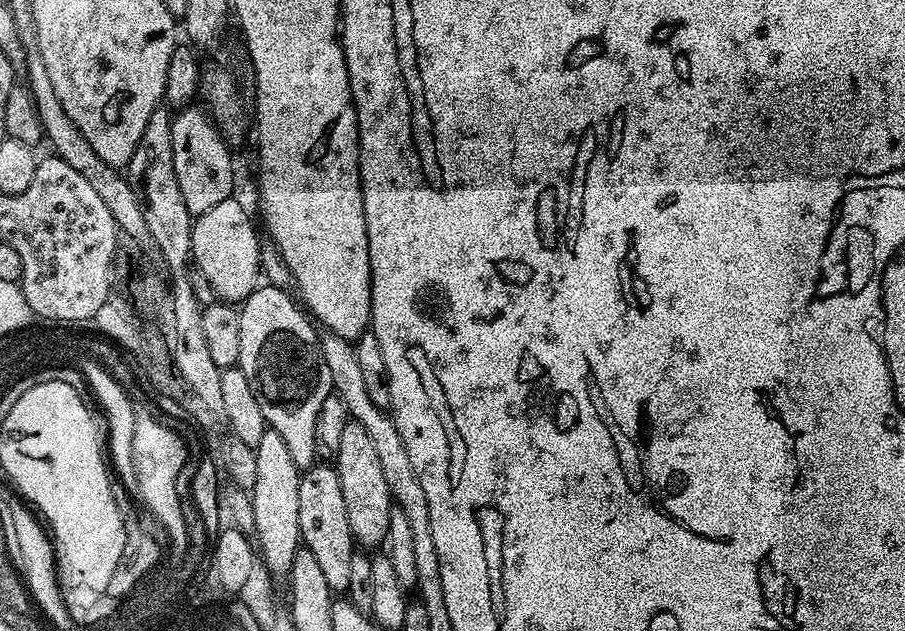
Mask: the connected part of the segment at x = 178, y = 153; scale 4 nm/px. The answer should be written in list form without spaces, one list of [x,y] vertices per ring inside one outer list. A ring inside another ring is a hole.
[[[189,106],[179,109],[172,116],[172,141],[174,142],[174,178],[182,190],[182,202],[194,218],[206,214],[218,202],[233,199],[232,187],[236,172],[232,169],[232,152],[229,141],[216,127],[216,121],[203,107]]]

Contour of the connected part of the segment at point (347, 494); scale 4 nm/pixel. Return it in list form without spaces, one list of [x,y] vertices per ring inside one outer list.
[[[349,422],[346,430],[342,430],[334,467],[342,482],[342,499],[346,501],[346,518],[350,518],[353,541],[364,550],[371,550],[370,548],[376,548],[379,544],[381,547],[388,538],[390,514],[394,505],[386,486],[386,478],[382,475],[378,453],[374,450],[374,441],[361,424]]]

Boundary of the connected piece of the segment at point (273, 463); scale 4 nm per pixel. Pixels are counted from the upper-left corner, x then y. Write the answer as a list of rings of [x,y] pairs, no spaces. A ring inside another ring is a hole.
[[[264,431],[262,442],[258,442],[254,447],[258,462],[255,469],[258,478],[250,493],[256,527],[254,540],[258,545],[259,559],[264,559],[265,566],[274,575],[284,578],[294,562],[294,554],[302,546],[298,526],[298,486],[302,469],[294,466],[294,458],[290,458],[290,450],[286,450],[286,442],[282,442],[282,437],[277,432]]]

